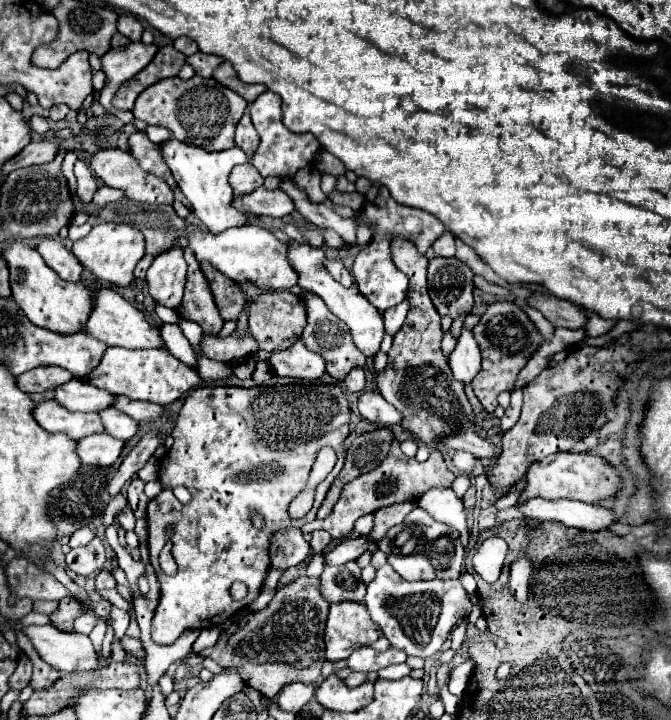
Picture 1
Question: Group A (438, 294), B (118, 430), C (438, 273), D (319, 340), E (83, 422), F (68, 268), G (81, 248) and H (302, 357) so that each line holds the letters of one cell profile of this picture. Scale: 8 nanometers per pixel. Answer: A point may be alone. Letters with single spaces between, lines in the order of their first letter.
A C
B
D
E
F
G
H

